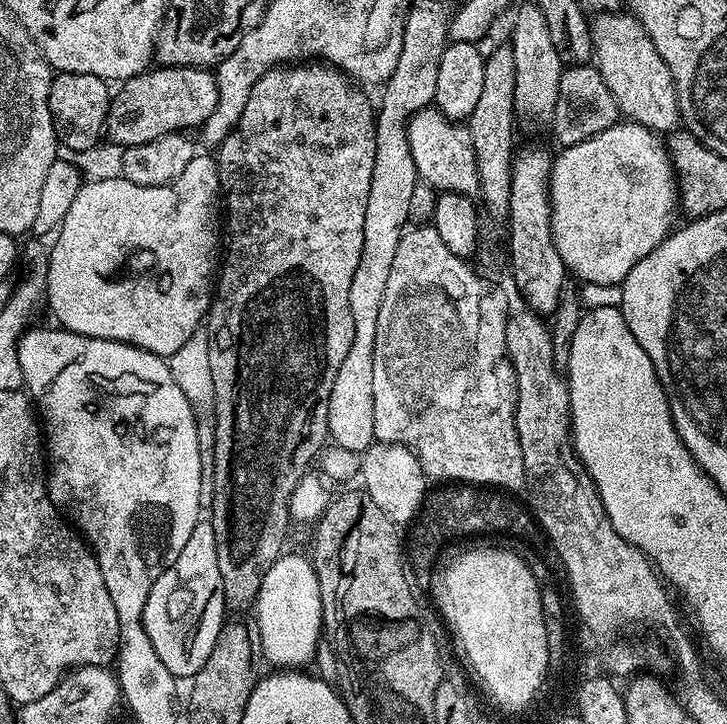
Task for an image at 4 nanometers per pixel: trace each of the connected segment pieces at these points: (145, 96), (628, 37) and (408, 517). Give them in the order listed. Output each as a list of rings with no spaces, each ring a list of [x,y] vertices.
[[[152,66],[147,72],[140,72],[137,76],[132,76],[128,80],[123,81],[119,85],[120,88],[115,89],[114,95],[111,97],[108,106],[108,123],[106,125],[107,139],[112,139],[114,143],[120,144],[124,148],[130,146],[138,146],[142,142],[154,142],[154,138],[162,138],[171,132],[184,132],[185,130],[192,130],[188,128],[199,129],[206,122],[206,118],[210,118],[210,114],[214,114],[214,108],[218,106],[218,86],[216,85],[215,75],[207,68],[169,68],[167,66]]]
[[[603,12],[599,13],[594,20],[594,56],[596,67],[603,74],[603,80],[607,88],[616,100],[621,113],[635,124],[644,125],[658,134],[671,133],[679,124],[680,108],[677,106],[677,90],[673,84],[670,68],[665,59],[658,53],[653,40],[641,27],[639,20],[631,13],[625,12]]]
[[[375,442],[361,455],[360,478],[364,480],[364,490],[376,506],[397,526],[409,525],[423,504],[428,490],[428,480],[424,476],[416,453],[403,444]]]

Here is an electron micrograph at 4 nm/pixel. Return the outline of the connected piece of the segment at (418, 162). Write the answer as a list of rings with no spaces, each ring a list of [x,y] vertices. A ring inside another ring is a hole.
[[[423,108],[408,121],[410,154],[414,154],[416,175],[421,181],[440,192],[457,192],[475,197],[480,191],[478,162],[474,158],[474,142],[463,123],[441,114],[439,108]]]

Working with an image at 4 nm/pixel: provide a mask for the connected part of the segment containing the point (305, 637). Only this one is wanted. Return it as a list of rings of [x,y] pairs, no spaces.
[[[281,554],[266,570],[264,581],[260,587],[258,597],[258,623],[260,626],[260,648],[270,659],[275,667],[280,670],[300,670],[311,665],[316,658],[316,648],[322,641],[320,628],[322,629],[324,606],[322,604],[322,594],[319,593],[318,576],[315,573],[315,566],[307,555],[288,556]]]

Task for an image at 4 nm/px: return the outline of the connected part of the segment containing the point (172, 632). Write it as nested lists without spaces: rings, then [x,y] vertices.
[[[208,522],[194,526],[191,538],[186,541],[186,546],[182,546],[182,554],[178,554],[172,565],[157,578],[150,590],[150,598],[146,598],[144,636],[150,646],[154,646],[154,654],[162,658],[166,670],[170,670],[170,674],[177,678],[191,678],[198,670],[202,670],[206,658],[210,658],[210,650],[214,650],[220,627],[226,623],[222,574],[218,570],[218,550],[216,544],[204,544],[199,540],[200,532],[208,532]]]

